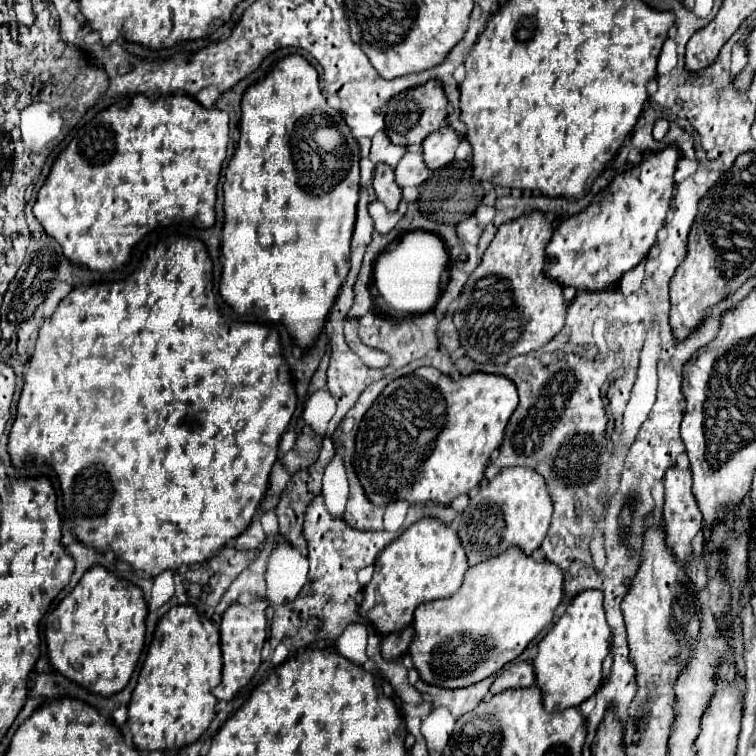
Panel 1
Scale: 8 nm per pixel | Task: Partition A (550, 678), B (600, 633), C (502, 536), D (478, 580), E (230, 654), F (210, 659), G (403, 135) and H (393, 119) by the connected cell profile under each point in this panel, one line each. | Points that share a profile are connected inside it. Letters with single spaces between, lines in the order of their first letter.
A B
C
D
E
F
G H

